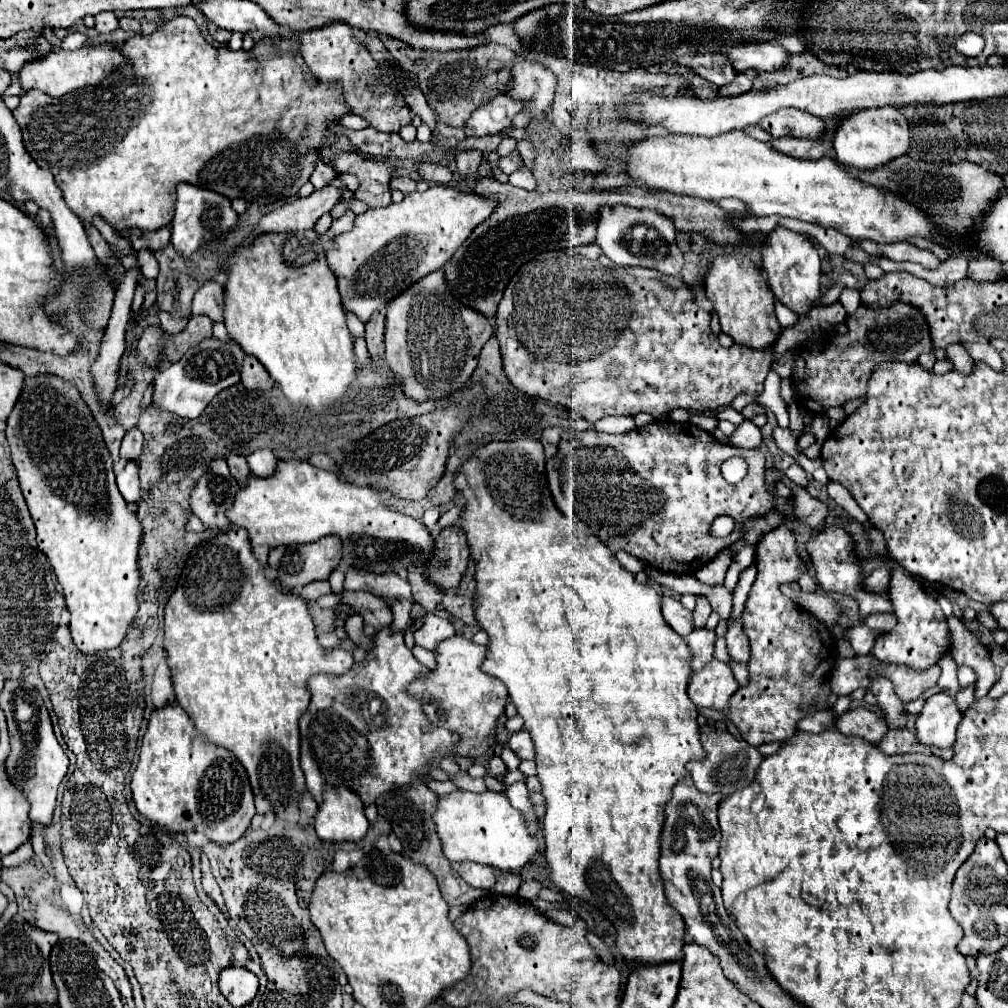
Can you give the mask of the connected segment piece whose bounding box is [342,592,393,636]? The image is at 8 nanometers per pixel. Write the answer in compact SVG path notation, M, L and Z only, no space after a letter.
M343 592L342 601L365 618L367 636L373 636L377 630L393 622L391 608L379 596L373 596L369 592Z

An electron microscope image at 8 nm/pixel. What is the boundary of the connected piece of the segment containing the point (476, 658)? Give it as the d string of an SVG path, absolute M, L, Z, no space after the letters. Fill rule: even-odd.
M453 636L437 644L435 648L435 670L429 670L421 678L417 676L409 686L409 694L417 698L417 694L423 698L421 706L431 726L447 728L449 732L459 736L459 744L455 746L459 754L463 756L483 756L489 750L489 738L495 734L497 718L505 712L507 704L507 688L501 680L485 674L479 670L479 662L485 658L487 646L479 646L463 636ZM427 700L435 702L433 706L427 706Z

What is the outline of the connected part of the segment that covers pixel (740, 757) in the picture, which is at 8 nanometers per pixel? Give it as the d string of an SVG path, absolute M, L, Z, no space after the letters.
M701 728L701 744L703 744L705 754L707 754L705 760L689 760L685 764L685 768L689 770L697 790L723 794L725 788L739 790L743 786L747 786L747 782L753 782L757 766L763 760L763 754L759 754L759 750L755 746L749 746L745 740L735 738L729 730L719 730L719 742L709 742L703 736L703 728Z

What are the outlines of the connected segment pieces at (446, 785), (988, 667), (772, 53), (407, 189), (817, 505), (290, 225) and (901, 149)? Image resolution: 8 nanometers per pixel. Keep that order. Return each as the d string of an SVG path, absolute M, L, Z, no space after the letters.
M428 777L427 786L435 792L437 795L445 795L455 790L459 790L459 788L450 780L446 781L436 781Z
M951 616L947 618L951 630L951 656L957 664L973 668L977 674L975 686L993 686L995 684L995 666L989 654L989 648L979 642L979 638L967 630L967 626Z
M777 42L743 44L727 50L725 54L739 72L745 70L775 72L775 70L783 70L789 60L789 52Z
M405 174L405 176L393 176L391 182L389 182L389 186L391 186L391 190L399 190L399 192L403 192L407 196L407 194L415 192L417 180L411 178L409 174Z
M782 475L779 481L787 484L792 492L795 492L795 522L797 524L807 524L807 526L823 526L825 524L825 518L829 514L827 504L813 498L805 488L796 486L785 475Z
M325 186L323 190L315 190L307 198L297 198L269 214L265 214L259 226L253 230L249 238L255 238L261 232L295 232L313 228L315 222L331 212L331 208L341 200L341 190L335 186Z
M893 108L881 110L861 110L841 118L839 126L833 132L833 148L837 162L857 168L857 170L873 170L883 166L885 162L903 156L909 148L909 124L907 118Z

